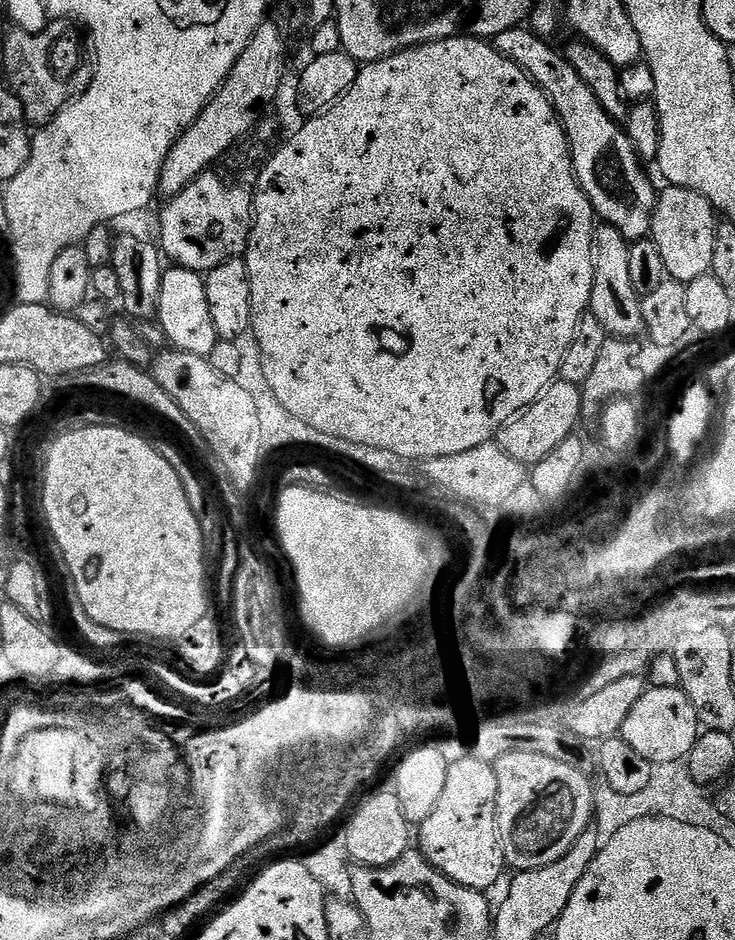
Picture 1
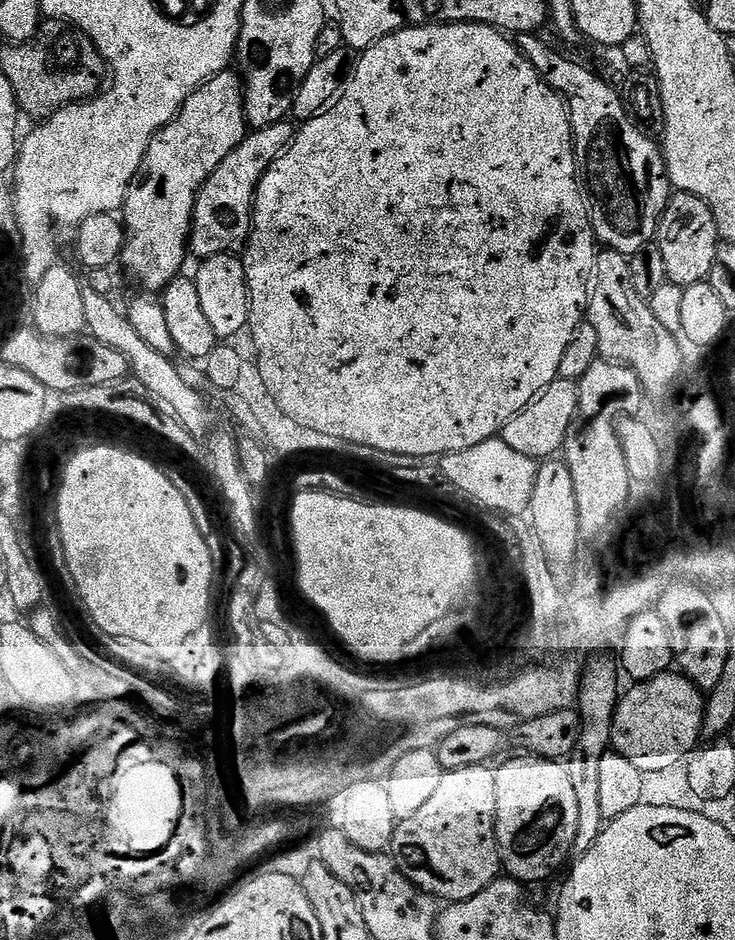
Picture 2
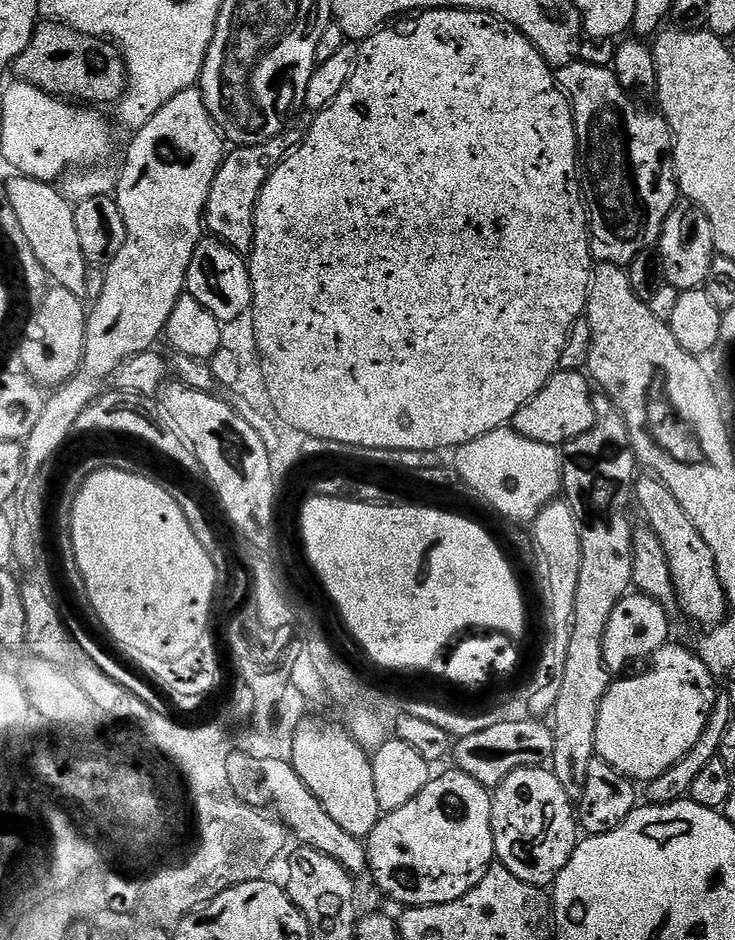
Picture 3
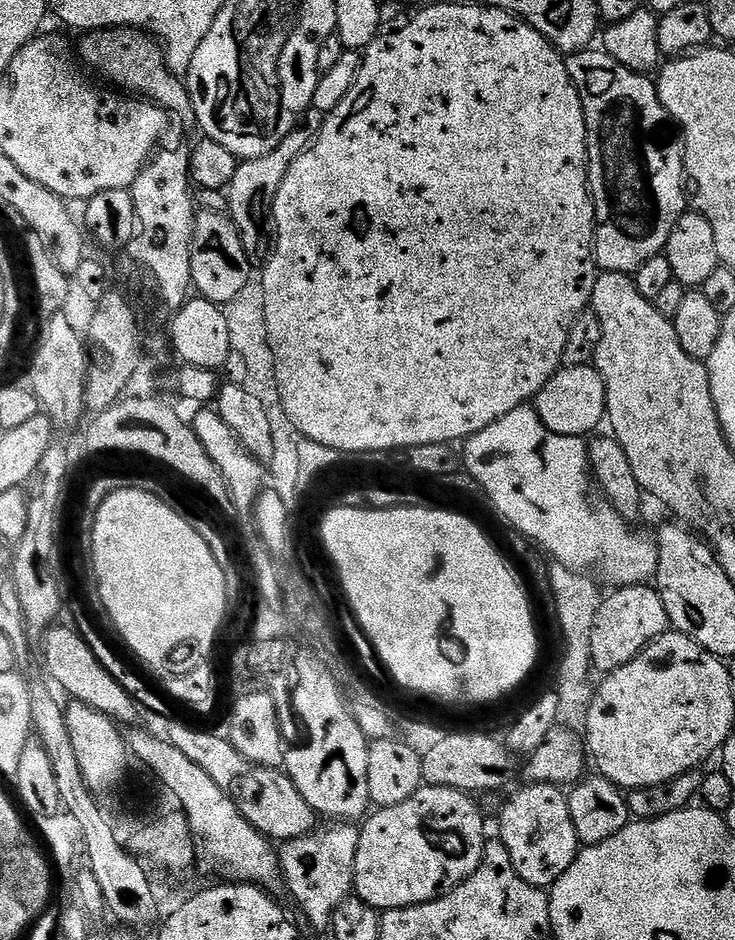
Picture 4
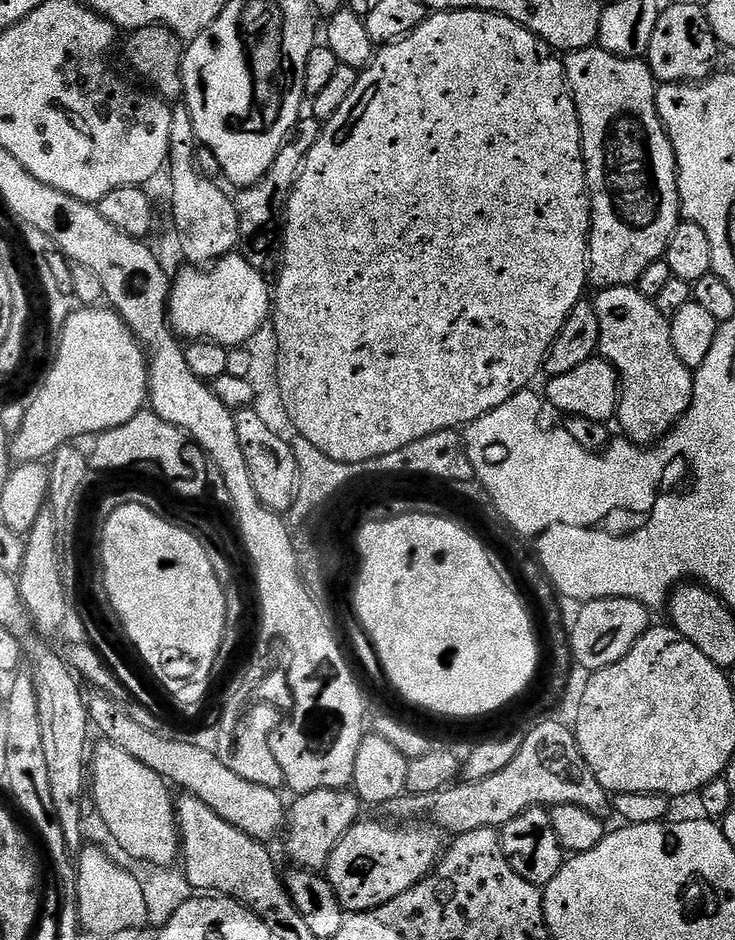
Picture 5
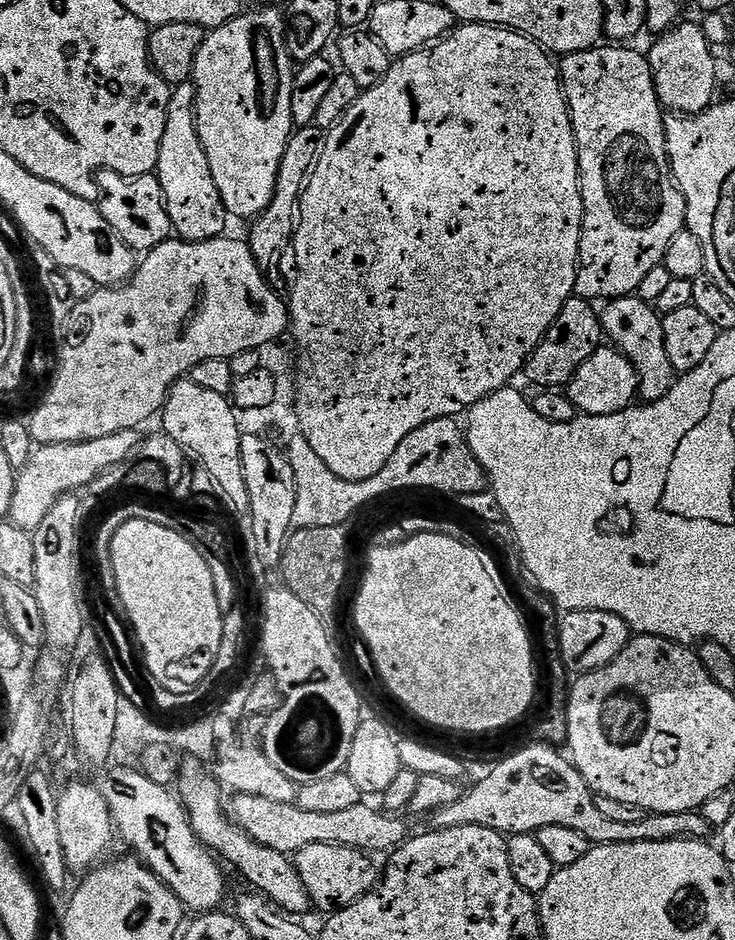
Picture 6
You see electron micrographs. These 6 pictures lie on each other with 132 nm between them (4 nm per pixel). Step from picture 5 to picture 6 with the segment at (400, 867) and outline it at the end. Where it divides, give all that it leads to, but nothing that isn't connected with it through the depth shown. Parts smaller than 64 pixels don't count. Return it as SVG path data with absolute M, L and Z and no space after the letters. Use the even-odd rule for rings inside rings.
M306 846L295 853L294 863L306 890L312 899L313 909L321 908L331 914L361 900L378 883L378 868L372 865L373 857L367 851L346 846Z

